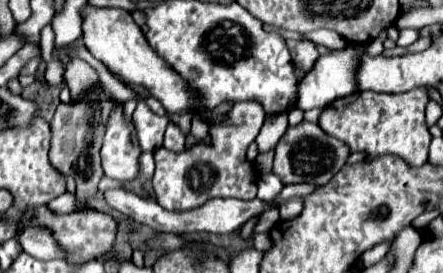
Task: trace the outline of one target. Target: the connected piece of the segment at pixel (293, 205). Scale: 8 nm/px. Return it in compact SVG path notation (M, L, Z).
M297 198L292 201L284 202L279 206L280 218L282 221L290 220L298 216L304 207L304 199Z

